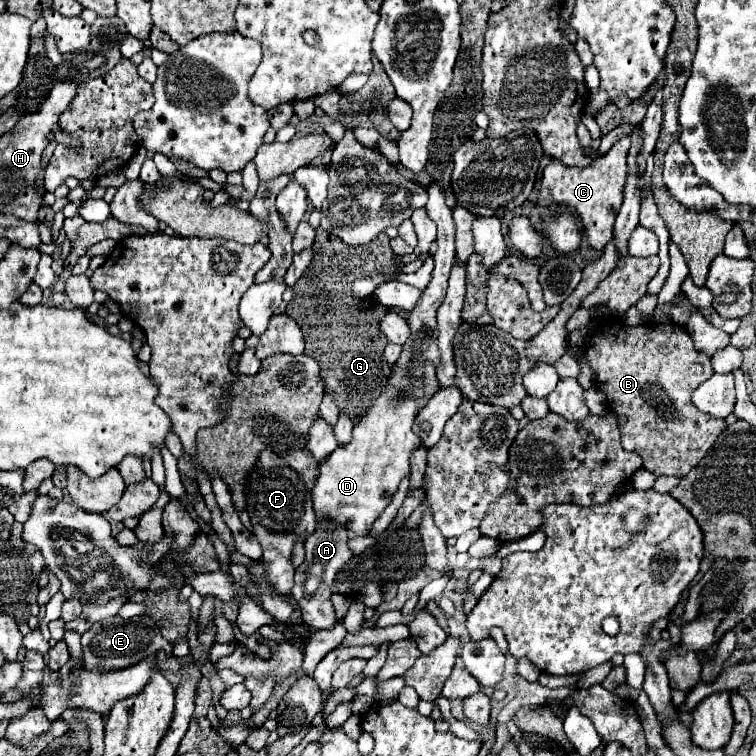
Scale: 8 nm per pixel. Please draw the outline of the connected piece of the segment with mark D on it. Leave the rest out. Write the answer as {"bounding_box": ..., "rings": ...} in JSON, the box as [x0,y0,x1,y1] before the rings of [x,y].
{"bounding_box":[312,363,438,535],"rings":[[[432,363],[424,367],[424,385],[426,397],[414,399],[404,397],[396,403],[388,403],[386,393],[382,393],[374,407],[366,413],[364,419],[354,427],[352,441],[344,447],[338,447],[326,463],[320,463],[320,477],[312,489],[316,519],[328,519],[342,523],[350,535],[368,535],[372,523],[380,517],[386,505],[390,505],[392,495],[396,493],[400,481],[410,473],[410,455],[420,445],[418,435],[412,433],[412,423],[420,407],[438,391],[436,369]]]}

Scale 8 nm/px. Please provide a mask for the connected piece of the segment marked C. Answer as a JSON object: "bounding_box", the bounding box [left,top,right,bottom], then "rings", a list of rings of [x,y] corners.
{"bounding_box":[538,137,630,251],"rings":[[[622,137],[610,153],[604,157],[594,159],[588,167],[566,167],[552,159],[542,173],[542,185],[538,193],[540,205],[562,205],[570,213],[578,215],[582,223],[582,231],[590,243],[590,247],[602,251],[604,245],[612,239],[612,223],[616,221],[616,211],[620,211],[620,203],[624,199],[624,179],[628,177],[628,149],[630,149],[630,137]]]}

